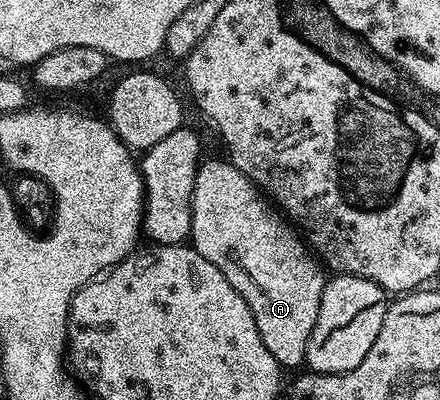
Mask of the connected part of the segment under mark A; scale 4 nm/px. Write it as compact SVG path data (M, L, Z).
M204 159L197 170L197 178L193 182L193 202L191 203L193 218L191 219L190 243L201 254L201 258L209 258L209 262L213 262L213 266L217 266L217 270L221 270L221 274L225 274L225 278L233 286L233 290L237 290L237 294L241 294L241 298L245 298L245 302L253 314L253 322L257 322L261 342L265 342L265 347L269 349L269 354L273 354L273 358L279 364L280 369L295 368L298 364L302 365L306 361L309 334L313 334L313 326L317 326L317 310L321 310L321 296L328 281L328 277L323 276L323 272L325 273L324 265L316 259L310 247L301 239L300 233L276 211L272 201L255 187L255 183L244 172L237 170L237 166L231 163L230 159L222 159Z

